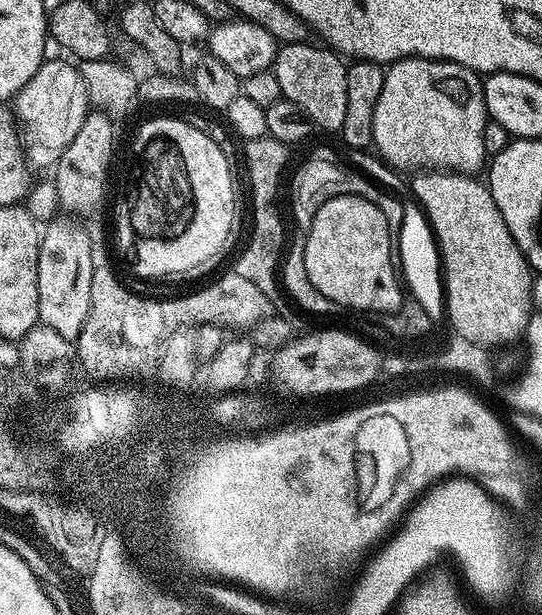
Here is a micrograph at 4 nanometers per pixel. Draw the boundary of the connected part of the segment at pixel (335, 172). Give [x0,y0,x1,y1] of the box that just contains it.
[292,151,405,237]

